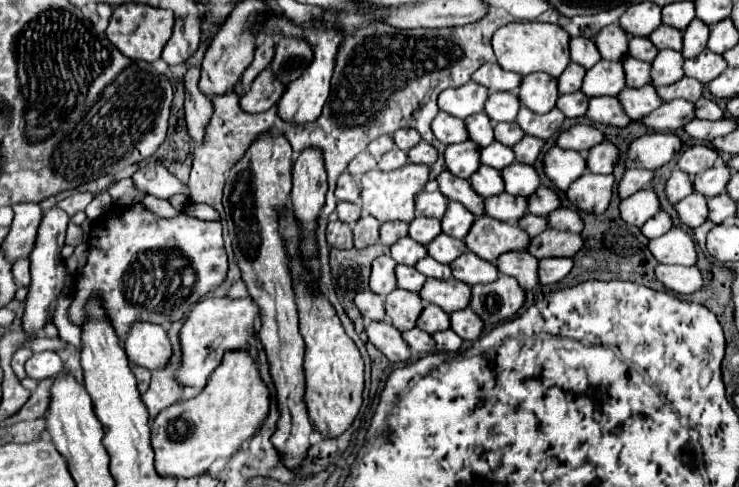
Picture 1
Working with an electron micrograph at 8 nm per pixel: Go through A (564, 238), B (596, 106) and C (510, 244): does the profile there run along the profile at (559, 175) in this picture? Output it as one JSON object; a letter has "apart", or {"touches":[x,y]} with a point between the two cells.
{"A":"apart","B":"apart","C":"apart"}

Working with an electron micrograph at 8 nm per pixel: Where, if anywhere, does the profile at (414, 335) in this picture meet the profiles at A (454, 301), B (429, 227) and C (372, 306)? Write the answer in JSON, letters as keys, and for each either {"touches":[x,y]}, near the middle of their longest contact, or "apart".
{"A":"apart","B":"apart","C":"apart"}

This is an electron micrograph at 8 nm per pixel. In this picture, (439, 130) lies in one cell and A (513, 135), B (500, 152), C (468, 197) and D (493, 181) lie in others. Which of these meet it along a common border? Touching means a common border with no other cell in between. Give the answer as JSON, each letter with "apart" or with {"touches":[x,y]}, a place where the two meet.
{"A":"apart","B":"apart","C":"apart","D":"apart"}

